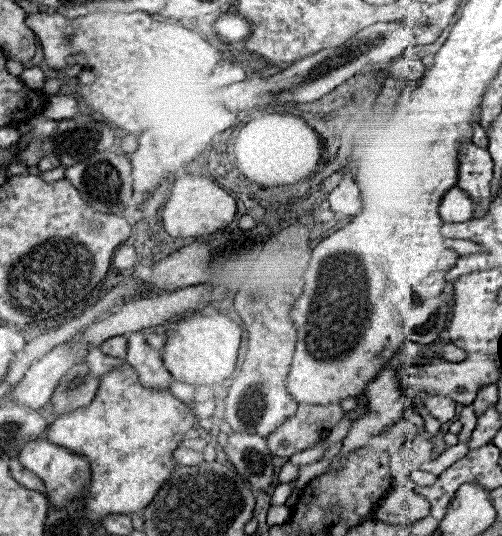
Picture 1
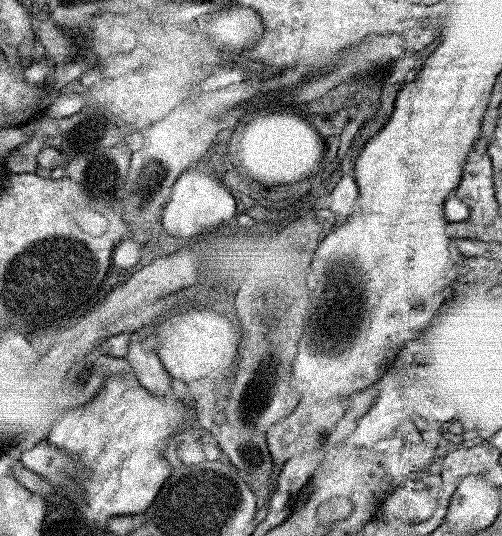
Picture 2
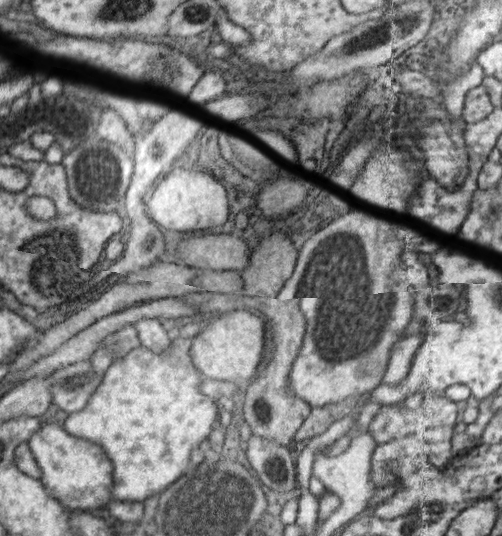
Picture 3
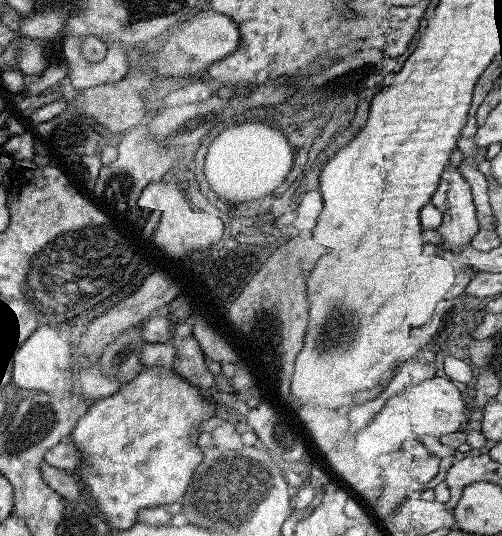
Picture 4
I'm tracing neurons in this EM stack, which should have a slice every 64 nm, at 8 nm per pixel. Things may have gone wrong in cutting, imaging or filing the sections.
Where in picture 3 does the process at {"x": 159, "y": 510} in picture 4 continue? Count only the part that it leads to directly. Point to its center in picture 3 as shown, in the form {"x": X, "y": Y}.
{"x": 127, "y": 512}

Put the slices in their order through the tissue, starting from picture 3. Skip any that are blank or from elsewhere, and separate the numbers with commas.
3, 1, 2, 4

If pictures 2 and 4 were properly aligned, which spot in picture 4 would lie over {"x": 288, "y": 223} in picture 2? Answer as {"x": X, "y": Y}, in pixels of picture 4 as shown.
{"x": 279, "y": 246}

